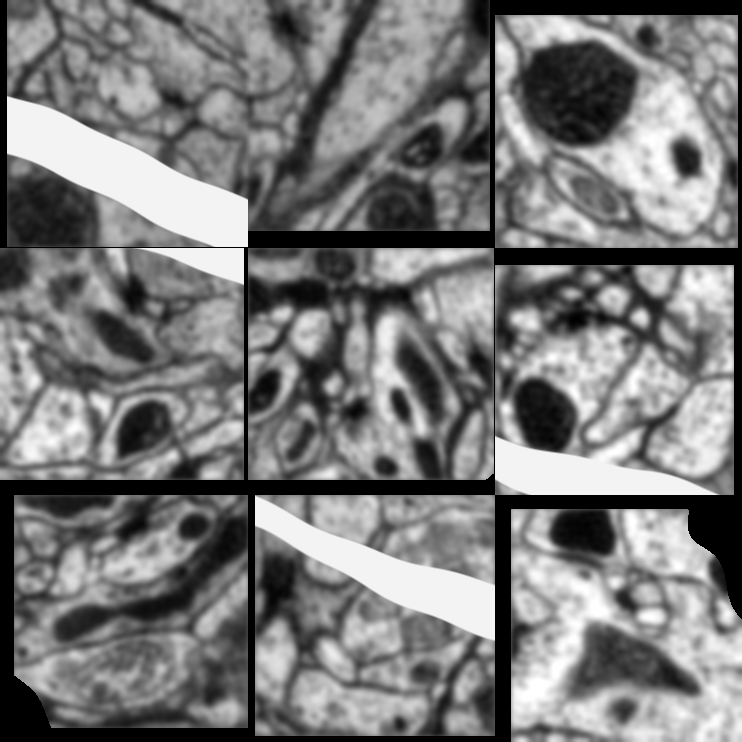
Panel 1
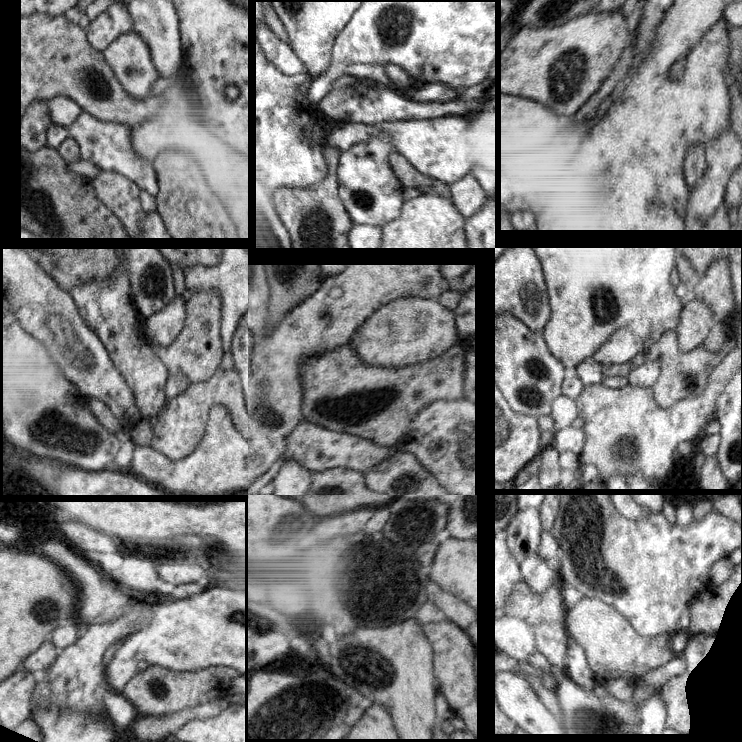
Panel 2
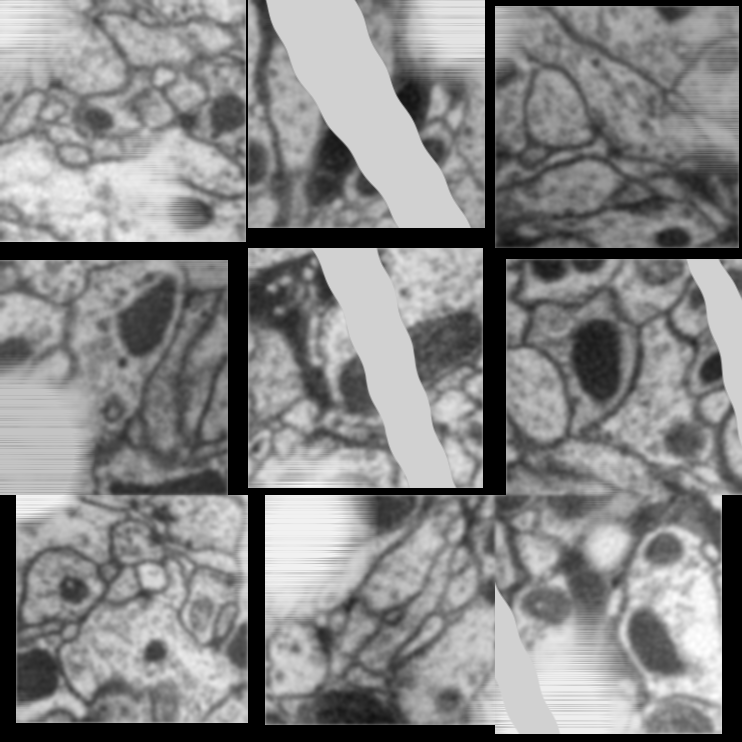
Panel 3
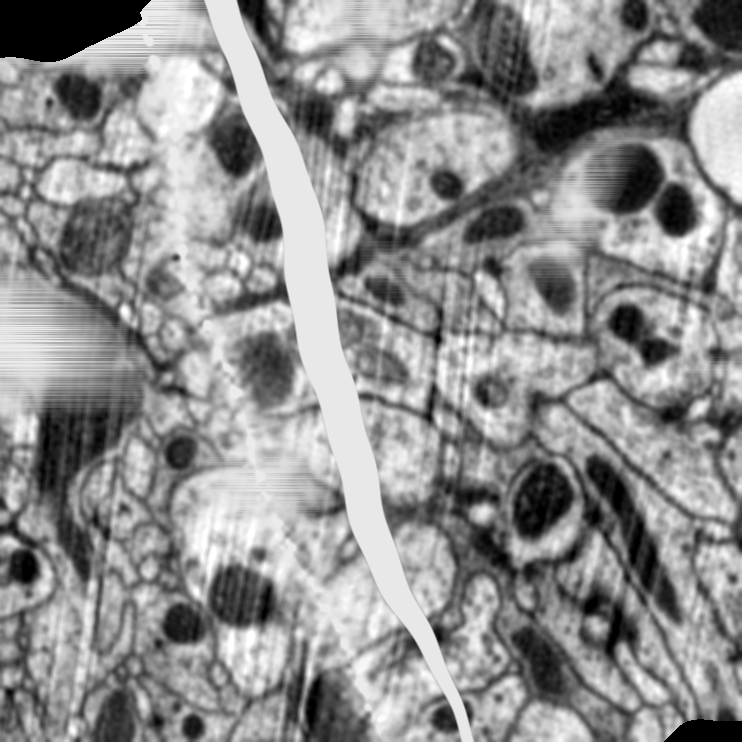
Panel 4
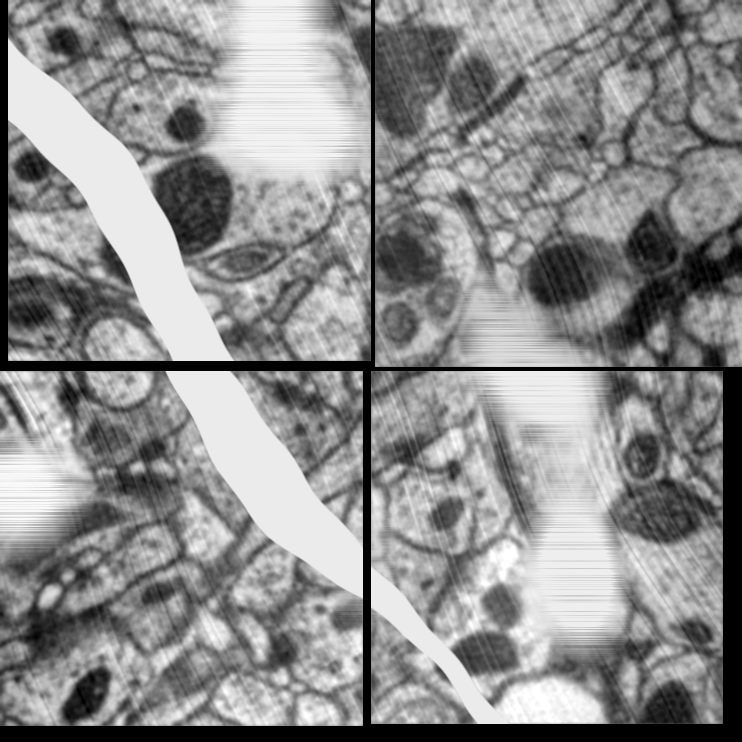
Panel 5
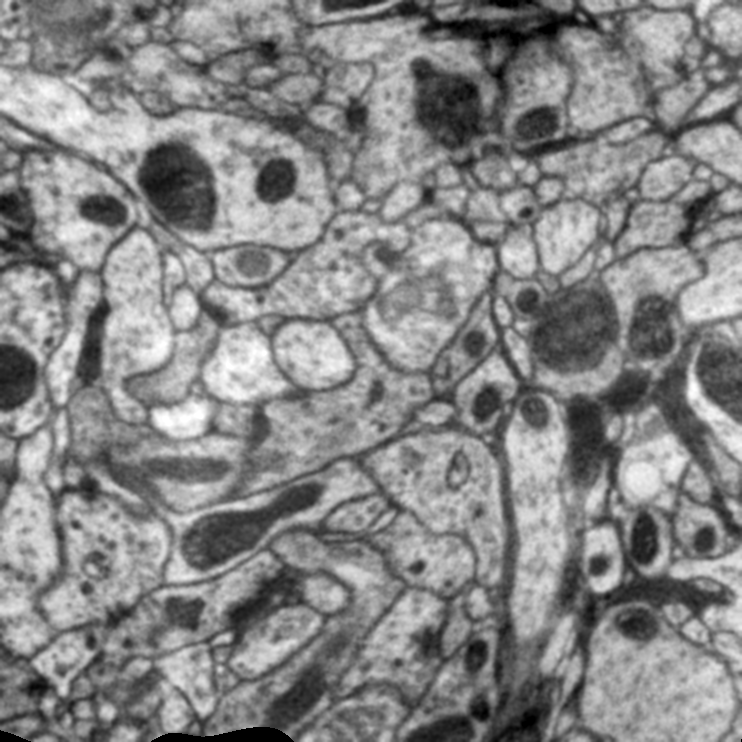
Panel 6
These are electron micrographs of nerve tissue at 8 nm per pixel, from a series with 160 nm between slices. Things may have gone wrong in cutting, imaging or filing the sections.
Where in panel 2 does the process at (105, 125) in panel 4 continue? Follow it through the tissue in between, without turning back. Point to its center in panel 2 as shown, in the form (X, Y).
(453, 674)

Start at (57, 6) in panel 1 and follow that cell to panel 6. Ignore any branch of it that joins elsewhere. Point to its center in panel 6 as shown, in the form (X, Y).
(484, 204)

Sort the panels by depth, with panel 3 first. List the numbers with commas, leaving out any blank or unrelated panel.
3, 2, 6, 1, 5, 4

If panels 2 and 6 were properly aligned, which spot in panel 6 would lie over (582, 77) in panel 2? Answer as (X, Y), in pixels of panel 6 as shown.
(90, 192)

